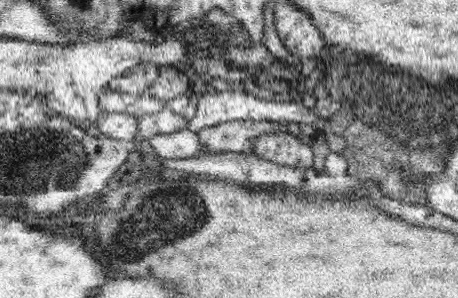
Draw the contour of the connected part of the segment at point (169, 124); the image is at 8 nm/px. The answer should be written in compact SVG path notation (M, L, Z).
M168 107L154 114L136 118L137 139L149 140L155 135L184 133L189 130L189 121L173 113Z

